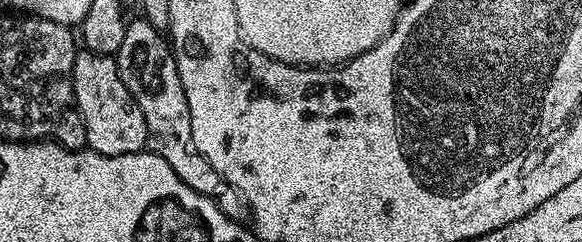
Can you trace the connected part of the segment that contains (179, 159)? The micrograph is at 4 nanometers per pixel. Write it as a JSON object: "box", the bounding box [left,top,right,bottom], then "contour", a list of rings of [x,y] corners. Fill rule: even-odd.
{"box":[113,16,248,222],"contour":[[[142,16],[133,17],[125,28],[125,40],[121,40],[121,48],[113,55],[117,68],[121,72],[121,80],[125,88],[129,88],[135,106],[141,108],[141,116],[145,116],[147,129],[146,149],[150,153],[161,156],[177,176],[193,192],[201,192],[207,198],[218,199],[224,190],[223,198],[218,199],[221,212],[235,222],[243,222],[248,217],[247,201],[240,190],[225,189],[223,177],[197,152],[197,144],[193,144],[193,124],[189,120],[189,100],[185,100],[185,88],[181,84],[181,76],[177,72],[175,55],[171,43],[164,31],[153,28]]]}

